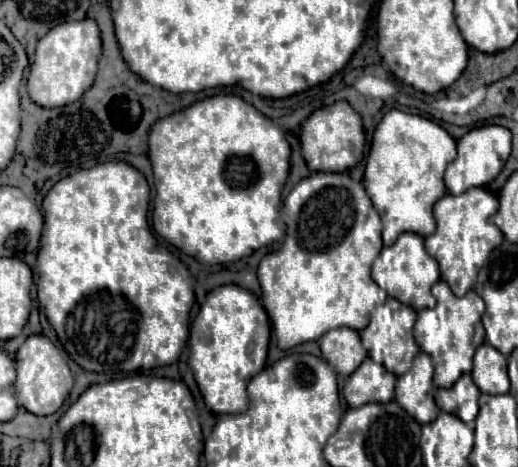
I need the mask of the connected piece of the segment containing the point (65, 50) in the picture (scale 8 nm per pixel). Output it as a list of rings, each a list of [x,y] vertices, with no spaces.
[[[84,18],[78,22],[58,24],[44,38],[38,40],[36,58],[26,82],[30,98],[44,108],[58,108],[80,100],[96,78],[100,54],[102,54],[102,40],[96,20]]]

